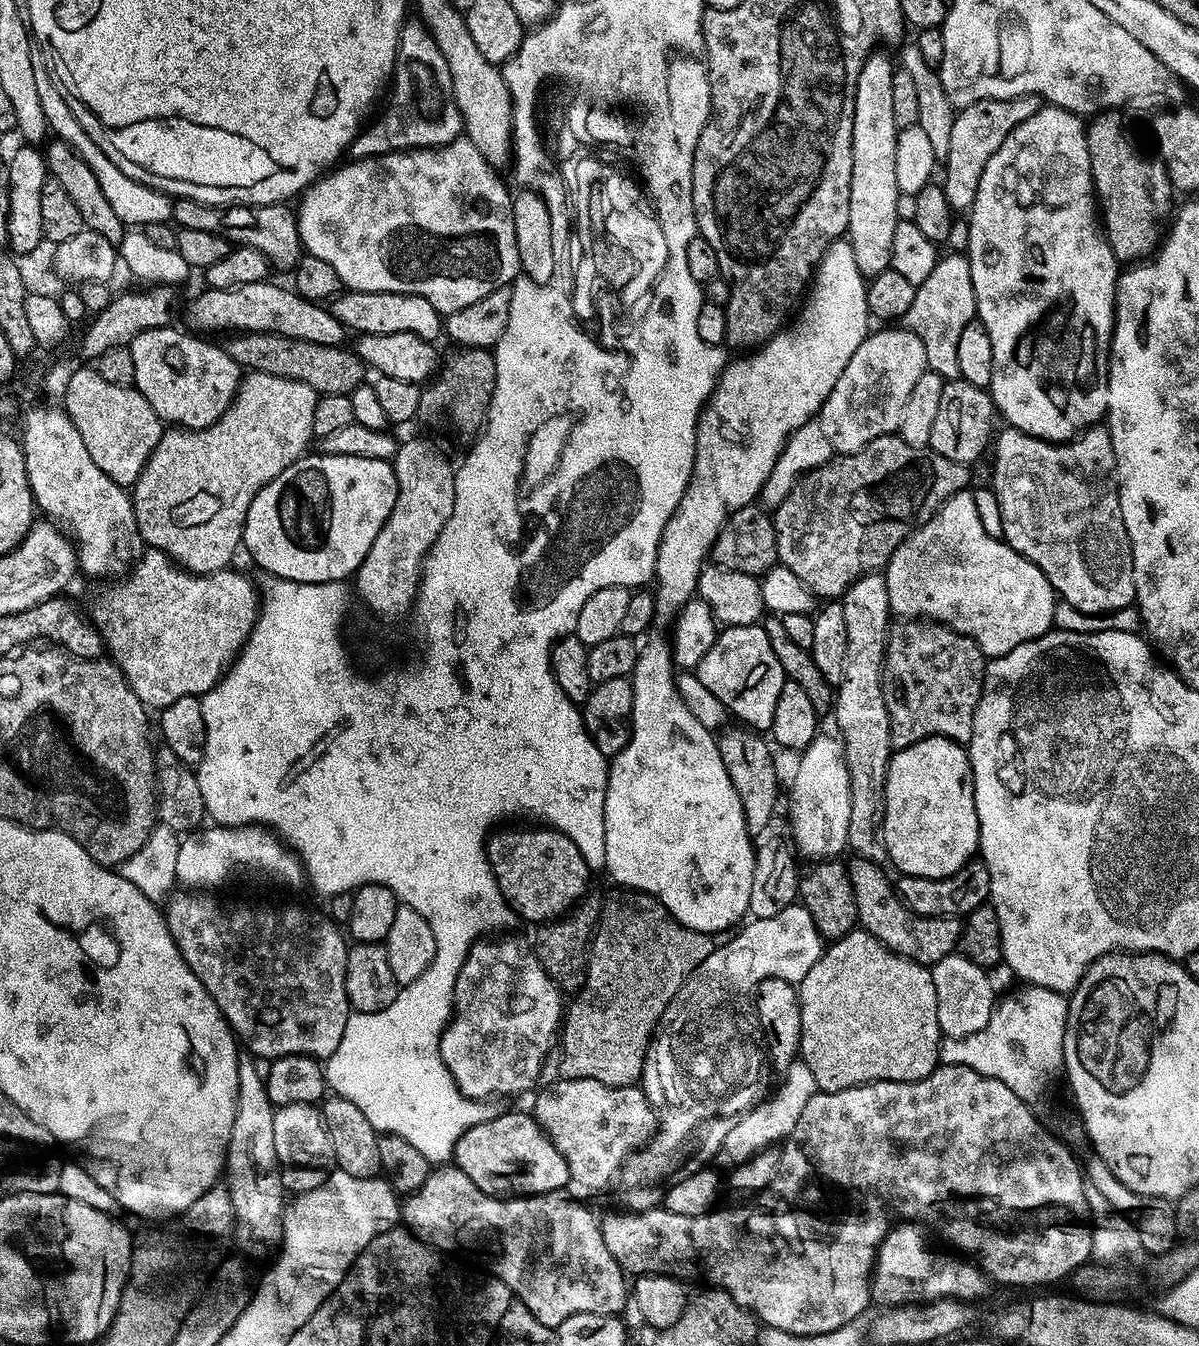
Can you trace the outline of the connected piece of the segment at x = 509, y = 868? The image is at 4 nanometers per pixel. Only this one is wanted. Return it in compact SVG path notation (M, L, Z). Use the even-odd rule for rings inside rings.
M547 826L532 827L536 828L497 831L489 839L486 851L496 884L508 907L521 921L529 920L535 926L543 926L569 915L587 897L584 895L592 884L594 873L570 838Z

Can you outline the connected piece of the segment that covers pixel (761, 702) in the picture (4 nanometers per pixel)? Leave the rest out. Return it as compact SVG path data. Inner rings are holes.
M764 626L725 627L714 642L714 648L694 669L694 675L716 699L717 705L724 705L735 719L737 716L742 723L749 724L744 726L760 734L771 733L774 710L778 710L778 698L782 698L786 677Z

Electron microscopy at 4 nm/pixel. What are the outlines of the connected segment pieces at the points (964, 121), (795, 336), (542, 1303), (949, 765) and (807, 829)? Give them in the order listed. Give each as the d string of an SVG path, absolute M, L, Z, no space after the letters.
M1023 96L1017 100L978 102L957 115L954 130L950 134L950 146L946 157L948 165L944 168L944 180L942 179L942 187L953 213L967 213L972 209L978 198L978 186L982 182L982 174L990 158L998 154L1002 142L1010 138L1014 129L1022 126L1022 122L1034 118L1034 114L1038 114L1041 107L1040 97Z
M847 239L837 240L816 269L814 283L799 313L800 321L798 316L795 323L785 327L770 343L753 351L749 360L733 359L724 369L712 399L700 416L691 482L660 539L655 579L659 619L677 617L683 606L695 597L700 575L726 522L738 510L751 507L761 497L788 441L799 428L819 417L834 386L838 386L838 378L842 378L846 366L850 366L850 358L858 354L862 342L870 334L868 287L865 276L858 270L858 258L854 258L851 243Z
M440 1166L433 1171L422 1190L403 1201L402 1220L407 1231L441 1253L453 1252L472 1264L489 1268L491 1275L505 1284L528 1307L530 1314L547 1328L565 1324L578 1314L620 1316L630 1299L629 1277L614 1254L610 1254L601 1221L596 1221L595 1214L586 1205L571 1200L564 1192L497 1198L478 1190L461 1168Z
M933 736L909 748L900 748L888 764L882 825L888 860L897 868L897 873L937 880L958 874L958 870L966 867L980 850L975 784L967 747L955 740Z
M817 735L814 743L804 749L792 784L792 836L799 855L812 860L832 860L849 847L852 788L845 746L835 735L824 735Z

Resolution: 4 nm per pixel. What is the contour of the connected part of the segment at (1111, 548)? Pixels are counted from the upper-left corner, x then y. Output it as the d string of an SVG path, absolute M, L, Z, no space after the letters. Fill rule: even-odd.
M1011 426L1005 429L994 440L996 473L992 476L996 504L1000 507L1003 541L1042 570L1061 601L1086 615L1102 616L1133 607L1136 604L1136 579L1132 543L1122 518L1114 442L1107 427L1090 428L1061 444L1039 440Z

